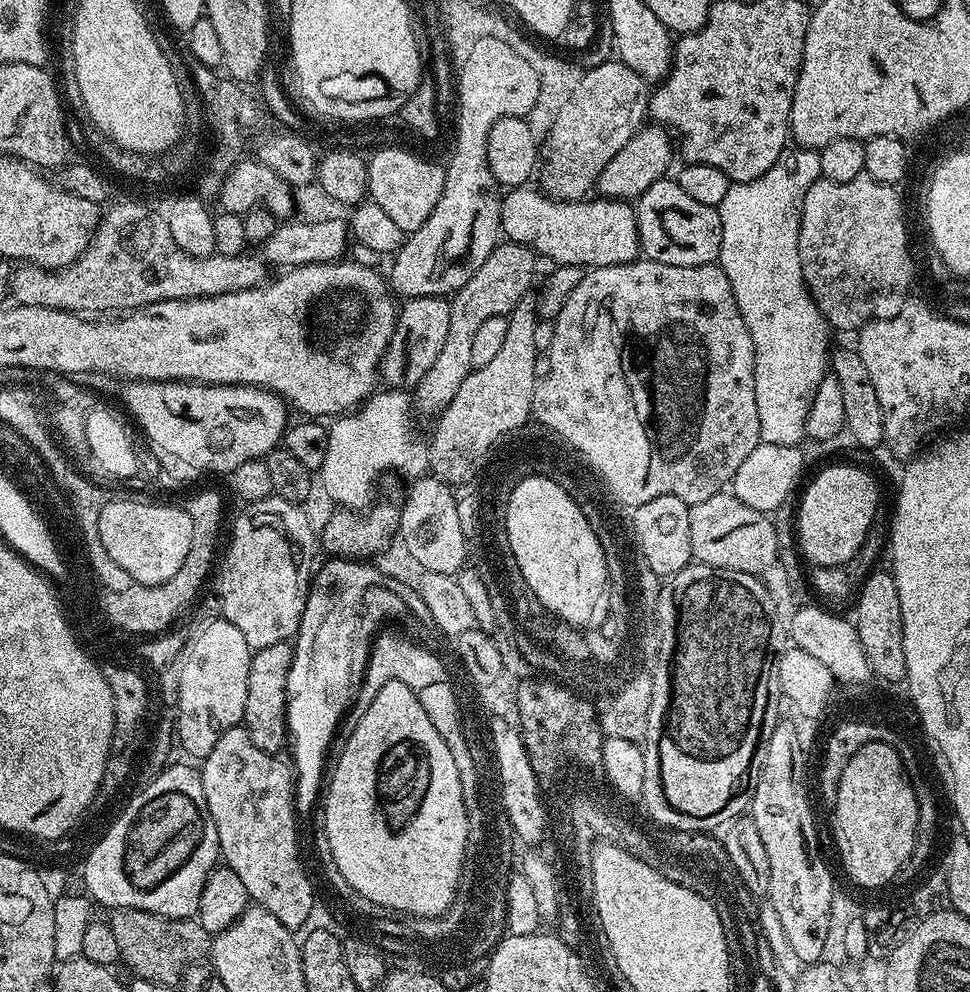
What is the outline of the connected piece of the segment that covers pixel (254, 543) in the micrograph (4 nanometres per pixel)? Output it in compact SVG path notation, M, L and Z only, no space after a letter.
M275 494L262 502L254 502L243 509L245 512L236 520L232 528L232 541L226 550L232 553L232 571L222 574L228 579L228 596L220 596L221 606L228 604L228 612L223 619L234 622L234 627L242 633L242 638L253 650L262 646L274 646L274 642L291 641L302 622L302 614L308 597L308 586L314 575L312 555L318 552L318 536L312 532L312 524L301 505L291 504Z

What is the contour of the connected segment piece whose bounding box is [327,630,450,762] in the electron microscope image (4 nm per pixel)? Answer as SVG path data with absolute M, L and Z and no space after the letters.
M381 631L372 641L372 652L368 656L368 665L364 671L360 689L357 690L355 698L352 699L347 712L340 720L340 725L337 726L331 742L328 743L327 759L329 761L335 762L338 758L342 758L342 750L346 742L350 742L350 734L354 734L356 723L360 721L362 714L366 714L366 710L370 710L370 702L378 698L378 690L382 690L386 682L402 682L402 686L410 686L419 690L422 686L431 686L449 679L450 672L444 669L443 662L432 653L431 647L417 642L403 631L388 631Z

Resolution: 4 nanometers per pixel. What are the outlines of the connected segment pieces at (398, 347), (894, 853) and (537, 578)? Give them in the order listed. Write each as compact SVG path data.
M423 296L413 300L405 299L402 307L399 309L396 325L392 331L392 337L388 343L388 349L385 350L384 356L380 360L379 379L384 380L385 385L400 386L404 379L409 380L409 385L416 385L419 380L434 366L434 361L438 358L438 353L442 351L442 346L446 346L446 334L450 330L450 303L442 296Z
M871 741L862 746L843 770L837 786L837 802L830 817L830 836L832 840L836 839L844 872L852 879L853 885L878 884L881 880L886 880L900 861L904 860L908 848L911 848L915 804L912 801L912 792L909 791L910 785L907 770L891 743Z
M540 476L526 477L518 482L509 495L508 508L512 549L515 556L520 556L522 578L527 578L530 587L536 588L536 593L549 604L559 620L565 624L587 625L595 617L598 602L605 595L606 575L603 550L596 541L594 530L584 520L583 510L562 486Z

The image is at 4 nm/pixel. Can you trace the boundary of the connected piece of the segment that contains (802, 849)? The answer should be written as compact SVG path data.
M780 720L776 724L776 729L773 732L769 731L767 733L768 745L764 754L764 765L762 770L758 774L758 786L756 787L756 793L753 798L753 822L754 826L758 826L758 834L762 834L762 842L766 845L766 855L770 858L770 886L768 887L767 899L774 906L774 909L778 912L779 921L782 922L782 927L786 930L787 941L794 946L795 953L798 954L801 960L804 962L816 962L821 959L820 956L824 952L824 947L828 944L828 934L833 931L831 926L831 898L834 893L834 887L832 887L832 872L828 869L828 864L824 861L824 856L822 854L822 846L817 844L815 841L815 836L812 831L812 820L808 814L807 804L804 802L803 797L797 795L796 782L797 777L801 773L801 769L796 769L796 763L801 758L802 752L799 750L800 744L796 741L796 732L792 729L792 724L788 720Z

